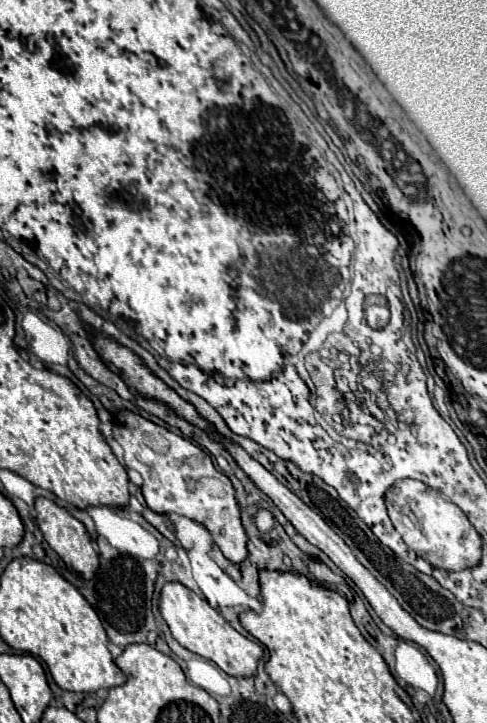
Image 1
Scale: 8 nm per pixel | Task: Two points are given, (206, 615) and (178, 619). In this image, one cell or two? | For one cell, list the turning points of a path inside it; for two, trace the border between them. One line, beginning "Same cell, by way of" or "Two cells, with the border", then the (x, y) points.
Same cell, by way of (192, 619)

